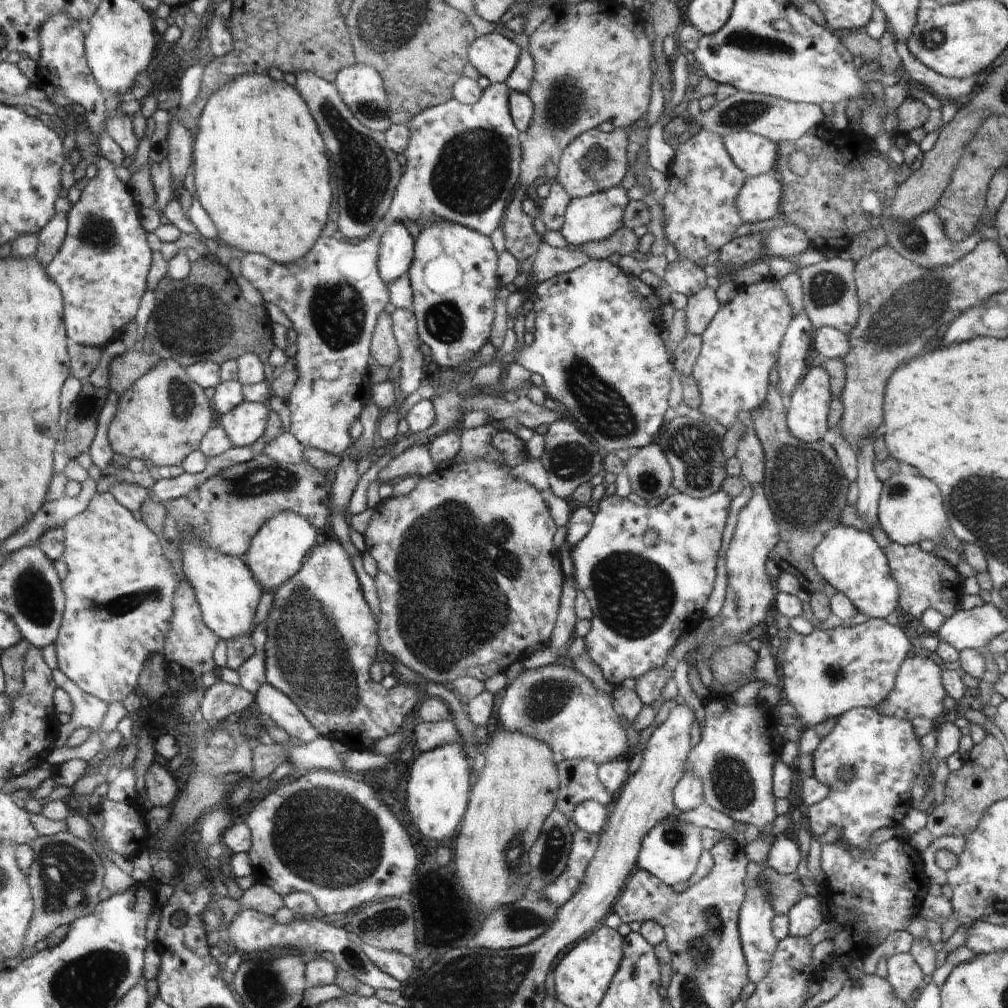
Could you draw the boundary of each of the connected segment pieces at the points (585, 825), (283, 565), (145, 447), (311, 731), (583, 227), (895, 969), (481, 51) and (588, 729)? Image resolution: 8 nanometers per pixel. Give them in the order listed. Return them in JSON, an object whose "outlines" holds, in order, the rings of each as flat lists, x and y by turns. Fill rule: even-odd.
{"outlines":[[[586,800,574,809,571,819,578,830,588,832,588,834,601,834,610,820,611,811,609,804]],[[278,512,270,518,260,532,253,537,249,552,244,556,249,569,257,577,257,581,266,591,275,591,281,588,290,576,294,576,304,564,304,556,316,542,316,530,309,519,302,518,294,512]],[[162,358,138,384,121,395,118,416,109,430,109,437,115,452,128,458,151,460,154,465,183,466,186,458,194,451,201,449,206,434,214,427,214,408,206,390,202,388,189,374,185,366,176,358]],[[266,682,256,692,253,707,259,715,269,718,291,737,300,738,302,742,318,740,321,736,288,696]],[[622,185,601,193,586,196,586,198,571,198,568,211,565,213,564,228,559,230,568,244,580,246,590,242,598,242,604,238,612,237,624,226,624,210,628,205,628,195]],[[910,953,894,954,887,958,887,972,886,978,889,978,902,1002,915,999,927,983,921,965]],[[500,33,479,35,470,45,470,62,491,83,505,83,518,64,522,46]],[[565,660,535,669,524,668,516,680,505,687,504,698,498,708,498,724,508,732,520,732,545,742,559,758,605,763,610,758,620,758,628,752,626,730,620,722,620,716,616,714,613,700,609,694,598,690,586,675,570,668,570,663]]]}

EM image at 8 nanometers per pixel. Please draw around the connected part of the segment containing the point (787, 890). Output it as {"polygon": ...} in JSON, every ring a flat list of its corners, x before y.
{"polygon":[[750,861,745,888,758,888,761,881,766,898,772,903,776,914,787,915,806,896,801,878,796,872,784,875,770,866,762,866]]}

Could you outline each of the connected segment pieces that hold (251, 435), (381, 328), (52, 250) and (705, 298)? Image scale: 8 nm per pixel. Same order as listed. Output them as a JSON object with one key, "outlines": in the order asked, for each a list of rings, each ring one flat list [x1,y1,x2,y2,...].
{"outlines":[[[240,402,236,410,221,416,220,424,228,432,235,446,252,446,266,428,266,403]],[[382,312,377,318,376,331,372,338,372,353,374,360,384,368,394,366,401,356,400,344,393,333,393,319,387,312]],[[58,212,53,221,42,230,42,234,40,234,42,242,40,242,40,248,35,256,42,258,42,262,46,262,48,265,52,264,64,246,68,231,69,214]],[[706,285,687,299,685,336,701,336,720,308,716,290]]]}

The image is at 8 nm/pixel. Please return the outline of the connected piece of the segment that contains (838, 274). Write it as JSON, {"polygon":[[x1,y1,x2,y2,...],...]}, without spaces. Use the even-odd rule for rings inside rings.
{"polygon":[[770,255,767,262,770,278,777,282,788,274,798,274,800,276,804,292,803,308,809,315,810,322,815,329,822,326,832,326,842,331,842,334,847,335,856,328,860,306,853,275,854,261,836,256,830,260,823,259,816,264,799,267,793,260]]}

